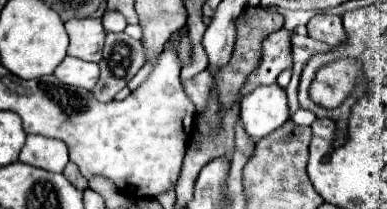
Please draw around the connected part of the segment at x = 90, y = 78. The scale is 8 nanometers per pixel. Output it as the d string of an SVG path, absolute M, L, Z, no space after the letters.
M67 56L55 70L55 76L67 86L91 90L99 80L99 66L93 62L83 62L79 58Z

